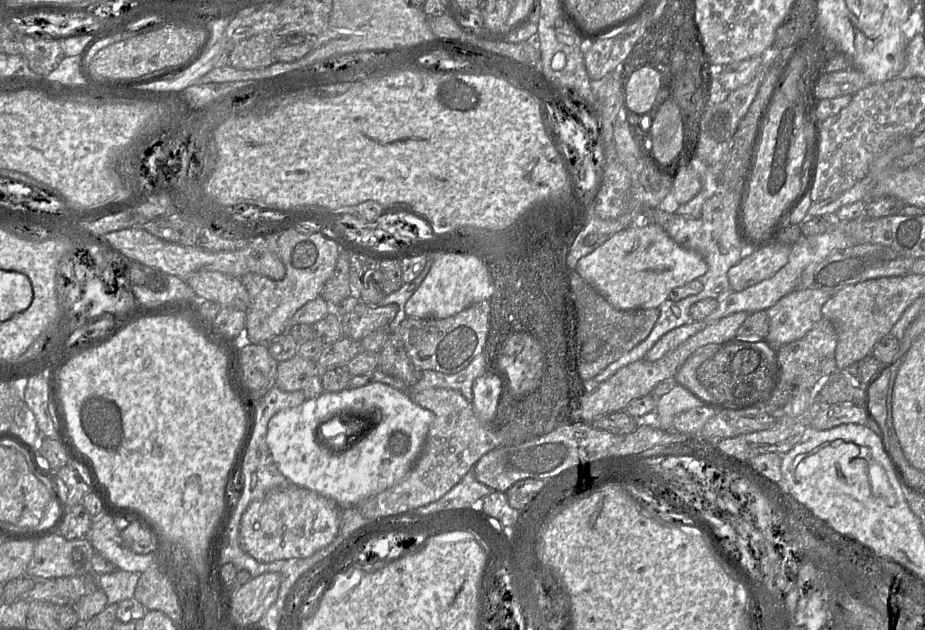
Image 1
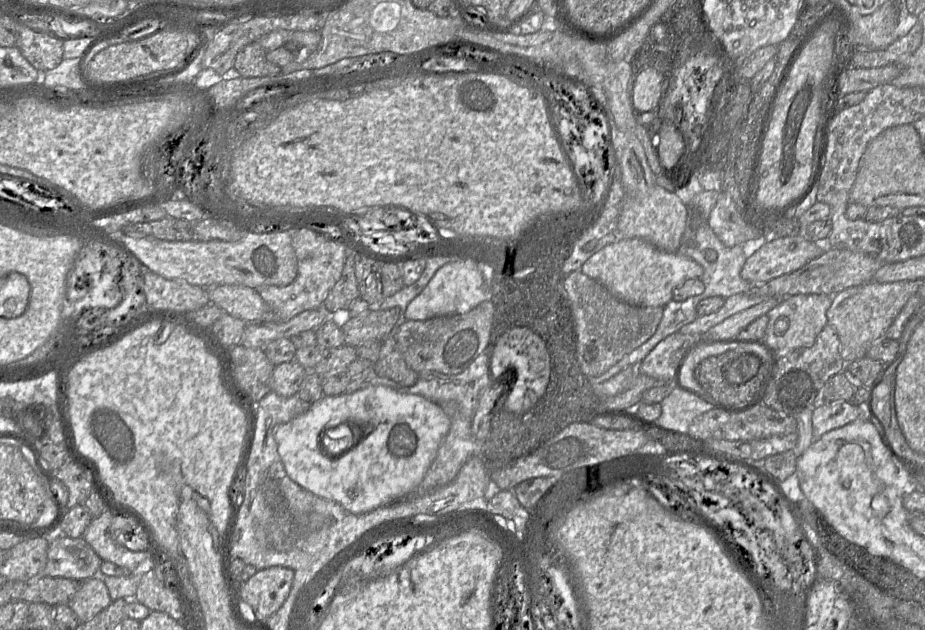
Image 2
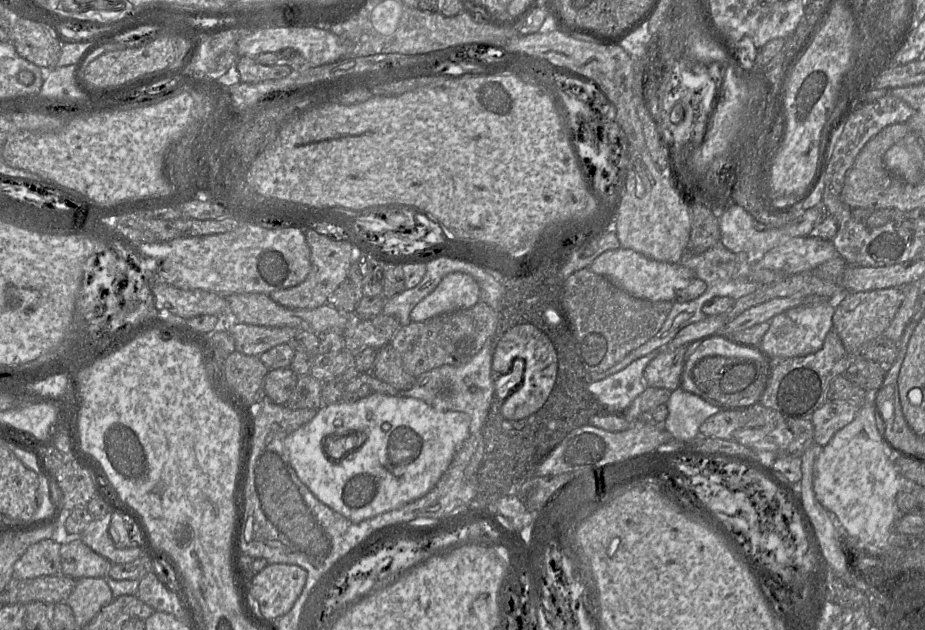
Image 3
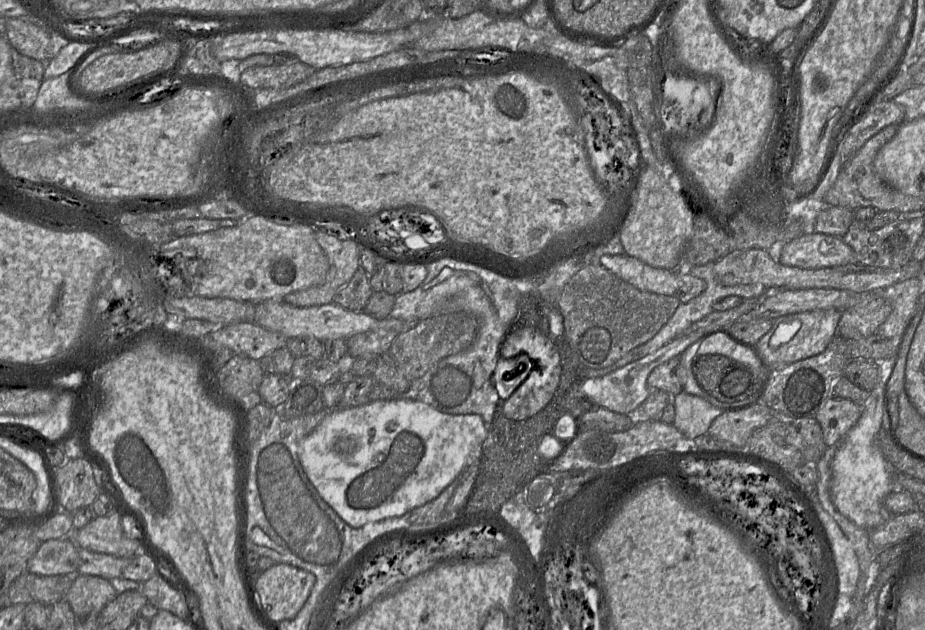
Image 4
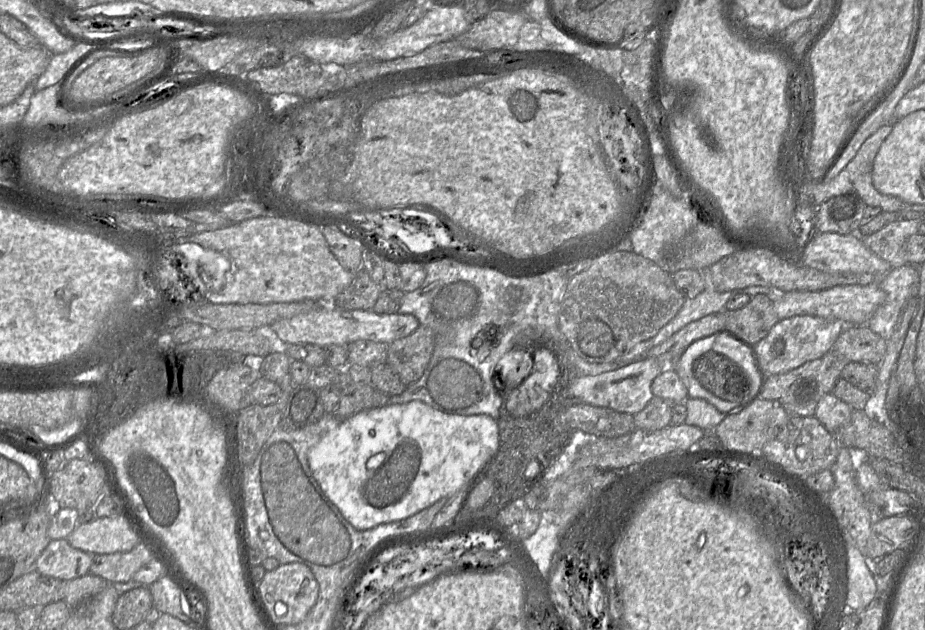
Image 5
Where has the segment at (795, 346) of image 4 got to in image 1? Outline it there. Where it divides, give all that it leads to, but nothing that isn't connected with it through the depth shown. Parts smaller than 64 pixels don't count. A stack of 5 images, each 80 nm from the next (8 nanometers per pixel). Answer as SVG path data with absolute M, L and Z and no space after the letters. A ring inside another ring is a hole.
M796 288L767 309L769 331L767 339L778 346L805 336L821 319L821 308L831 295L819 289Z

